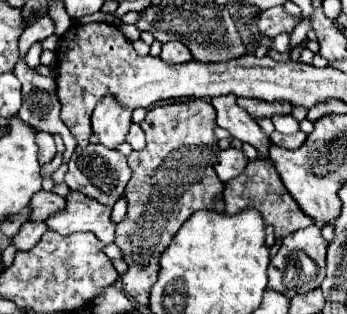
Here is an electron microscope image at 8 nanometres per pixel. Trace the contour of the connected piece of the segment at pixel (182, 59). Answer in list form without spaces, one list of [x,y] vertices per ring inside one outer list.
[[[170,41],[162,45],[160,59],[166,63],[188,63],[192,61],[192,55],[190,55],[190,49],[180,41]]]

